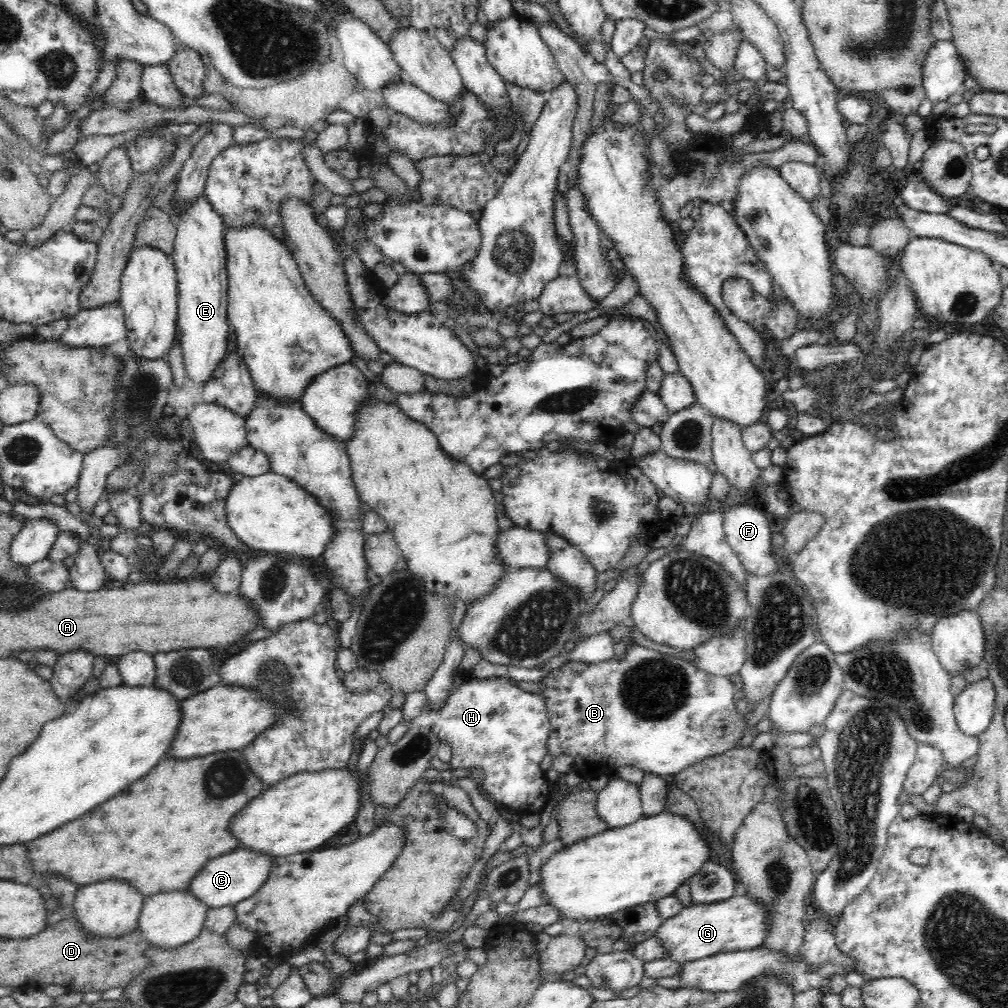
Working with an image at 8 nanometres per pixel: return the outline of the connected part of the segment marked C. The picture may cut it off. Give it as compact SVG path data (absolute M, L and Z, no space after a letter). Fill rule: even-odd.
M238 847L228 854L217 856L204 864L198 874L192 878L186 891L192 892L192 896L196 896L196 899L202 901L208 909L234 906L240 901L250 898L256 890L259 890L260 884L266 882L272 859L274 858L271 858L270 855L262 855L260 852Z

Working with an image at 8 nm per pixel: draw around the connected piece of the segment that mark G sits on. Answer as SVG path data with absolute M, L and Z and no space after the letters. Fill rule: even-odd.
M742 893L714 904L691 903L683 906L676 916L662 921L654 937L665 949L665 958L682 965L724 952L757 949L767 938L767 932L766 909Z

